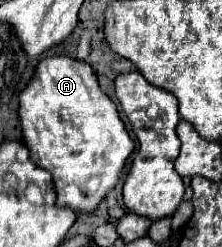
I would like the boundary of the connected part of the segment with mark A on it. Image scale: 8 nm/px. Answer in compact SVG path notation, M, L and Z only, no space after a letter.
M54 54L36 64L36 72L18 96L18 118L30 159L54 178L58 204L92 212L120 180L134 142L126 132L116 104L100 90L90 64Z

